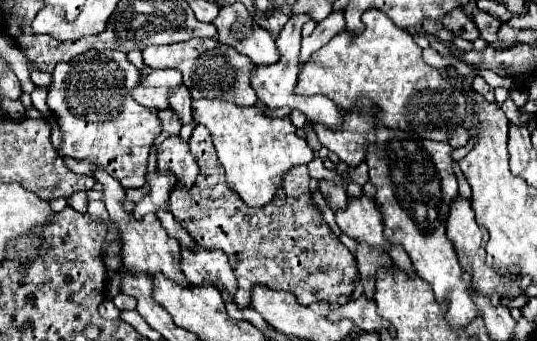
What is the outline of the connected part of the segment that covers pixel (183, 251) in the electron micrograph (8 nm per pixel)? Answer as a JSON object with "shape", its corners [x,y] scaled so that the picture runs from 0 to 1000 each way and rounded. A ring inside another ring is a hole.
{"shape":[[[335,727],[335,780],[354,833],[406,833],[425,850],[428,868],[436,868],[439,815],[425,774],[425,757],[413,733],[402,727]]]}

